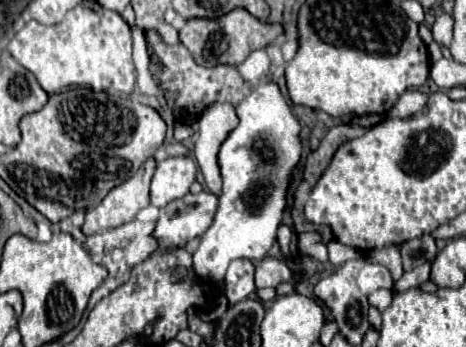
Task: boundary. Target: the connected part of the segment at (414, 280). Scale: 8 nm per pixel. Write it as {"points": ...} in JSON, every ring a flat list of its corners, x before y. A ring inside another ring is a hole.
{"points":[[424,262,422,266,416,266,414,270,404,272,404,276,396,282,394,288,398,292,404,292,408,288,418,288,420,284,424,284,424,282,430,280,430,268,432,268,432,262]]}

